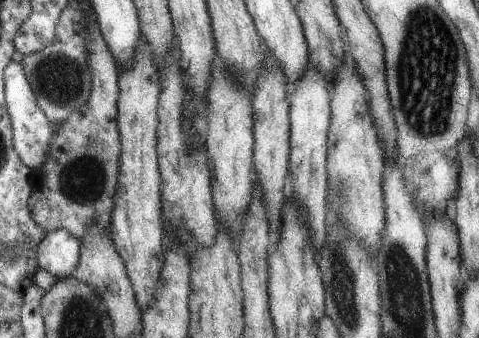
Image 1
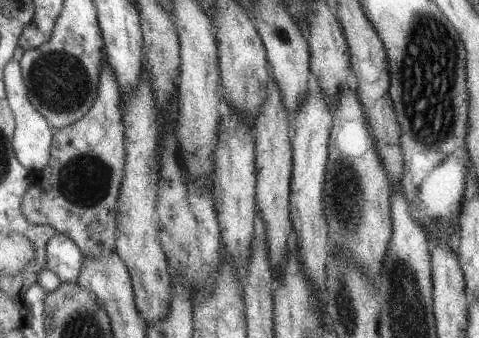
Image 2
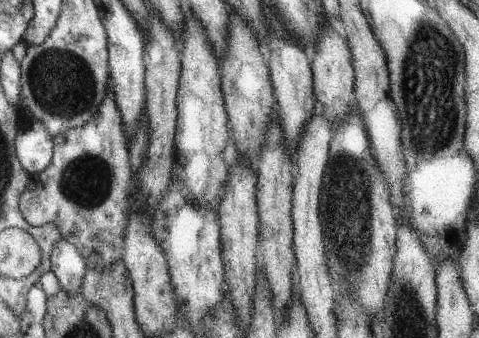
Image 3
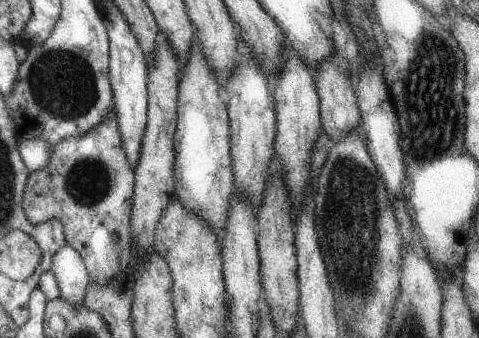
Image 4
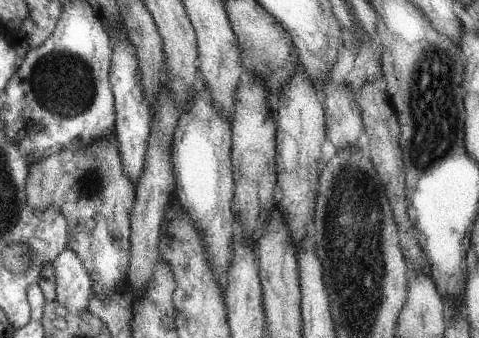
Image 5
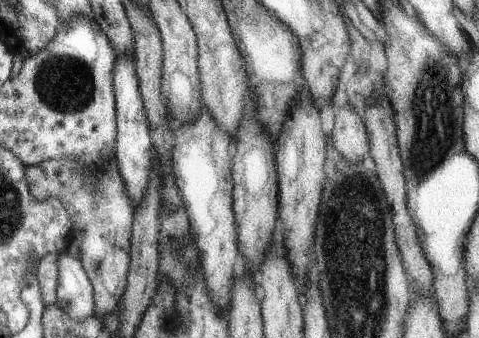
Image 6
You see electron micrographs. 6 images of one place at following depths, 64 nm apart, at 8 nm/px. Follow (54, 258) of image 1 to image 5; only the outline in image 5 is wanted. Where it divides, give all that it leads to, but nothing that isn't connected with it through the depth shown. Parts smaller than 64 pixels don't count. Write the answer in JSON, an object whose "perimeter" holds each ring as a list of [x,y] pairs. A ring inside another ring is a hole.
{"perimeter":[[[65,248],[51,264],[55,270],[55,302],[71,312],[87,312],[89,298],[93,296],[93,282],[79,256]]]}

